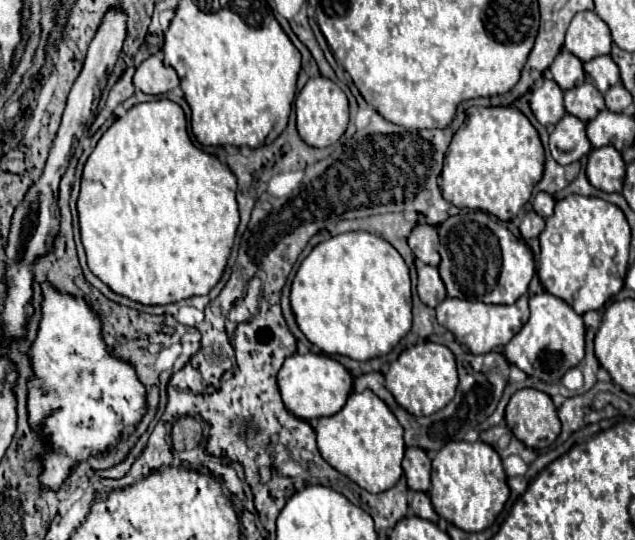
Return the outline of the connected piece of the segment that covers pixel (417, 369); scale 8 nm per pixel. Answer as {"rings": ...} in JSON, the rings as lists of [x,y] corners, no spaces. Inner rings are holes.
{"rings":[[[422,341],[402,351],[398,359],[390,363],[390,369],[386,373],[386,389],[394,395],[400,407],[404,407],[408,413],[416,417],[440,411],[454,397],[456,385],[458,385],[458,373],[452,351],[432,341]]]}

